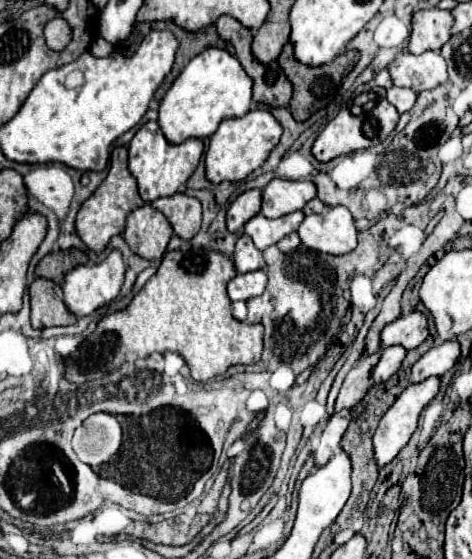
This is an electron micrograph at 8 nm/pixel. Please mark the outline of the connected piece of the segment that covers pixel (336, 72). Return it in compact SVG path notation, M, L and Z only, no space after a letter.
M285 43L283 45L283 51L281 51L281 55L279 55L279 65L281 65L281 69L283 69L283 73L287 75L287 79L293 83L293 97L291 97L291 103L289 103L289 109L291 109L291 113L293 113L293 117L295 117L295 121L305 121L305 119L309 119L315 111L319 111L319 109L323 109L325 105L329 105L331 101L333 101L333 97L335 97L335 93L337 93L337 89L339 89L339 85L341 85L341 81L343 81L343 77L355 67L355 63L357 63L357 55L353 53L341 53L335 61L331 61L331 63L325 63L325 65L321 65L321 67L309 67L309 65L303 65L303 63L299 63L299 61L295 61L295 57L293 57L293 45L291 43Z

